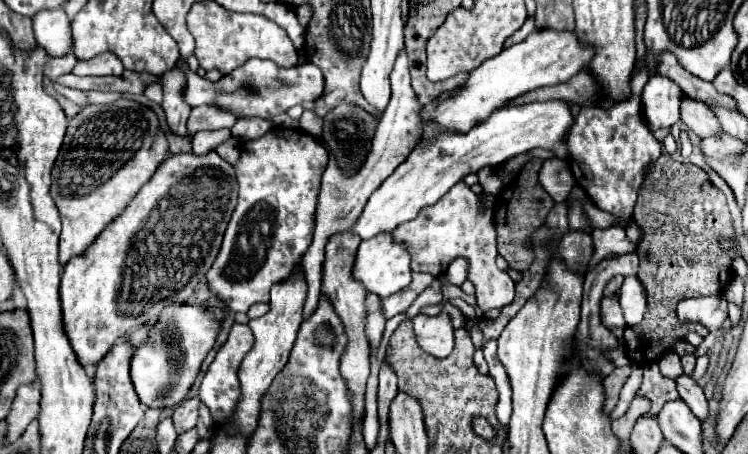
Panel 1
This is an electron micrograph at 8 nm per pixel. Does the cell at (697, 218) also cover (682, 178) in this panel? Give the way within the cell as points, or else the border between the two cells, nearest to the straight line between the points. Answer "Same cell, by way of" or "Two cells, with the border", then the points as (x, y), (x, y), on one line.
Same cell, by way of (690, 216)

